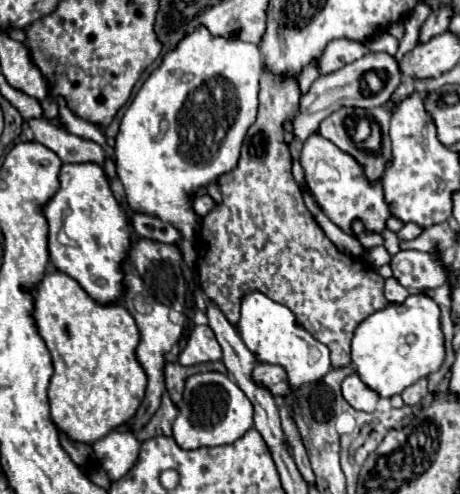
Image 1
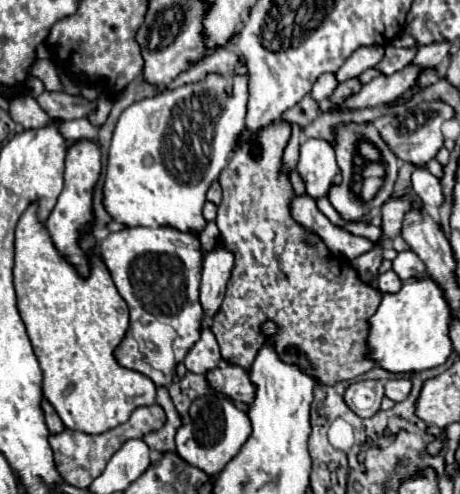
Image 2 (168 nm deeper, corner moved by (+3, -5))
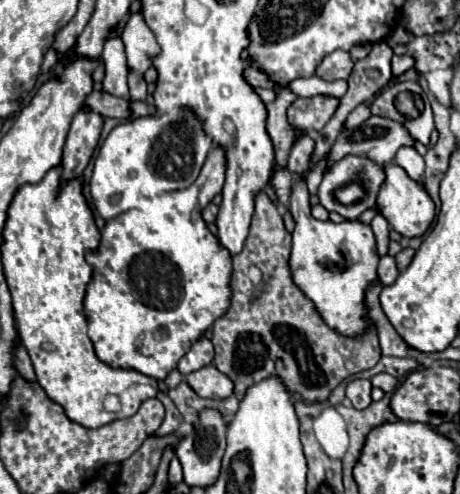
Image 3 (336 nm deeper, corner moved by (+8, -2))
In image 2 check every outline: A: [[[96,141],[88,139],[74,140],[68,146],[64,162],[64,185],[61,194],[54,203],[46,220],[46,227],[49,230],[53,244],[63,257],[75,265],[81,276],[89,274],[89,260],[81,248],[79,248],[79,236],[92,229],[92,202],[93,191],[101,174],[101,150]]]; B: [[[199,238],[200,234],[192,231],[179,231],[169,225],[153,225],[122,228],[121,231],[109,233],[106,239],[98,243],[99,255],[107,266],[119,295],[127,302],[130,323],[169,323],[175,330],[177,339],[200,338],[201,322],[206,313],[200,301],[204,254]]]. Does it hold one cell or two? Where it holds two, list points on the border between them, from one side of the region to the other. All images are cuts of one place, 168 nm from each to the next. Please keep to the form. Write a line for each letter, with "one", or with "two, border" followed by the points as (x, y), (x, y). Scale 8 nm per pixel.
A: one
B: one

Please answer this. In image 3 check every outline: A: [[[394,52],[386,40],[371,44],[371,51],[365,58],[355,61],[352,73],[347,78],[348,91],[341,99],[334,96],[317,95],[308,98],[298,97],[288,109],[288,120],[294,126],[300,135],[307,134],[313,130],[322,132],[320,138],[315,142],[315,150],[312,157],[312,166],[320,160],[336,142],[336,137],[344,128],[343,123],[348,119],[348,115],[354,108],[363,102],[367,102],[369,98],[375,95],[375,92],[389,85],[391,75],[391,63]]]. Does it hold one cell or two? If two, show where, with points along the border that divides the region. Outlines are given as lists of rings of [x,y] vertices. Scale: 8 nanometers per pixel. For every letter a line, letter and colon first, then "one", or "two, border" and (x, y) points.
A: two, border (340, 99), (340, 103), (331, 118), (321, 129)

